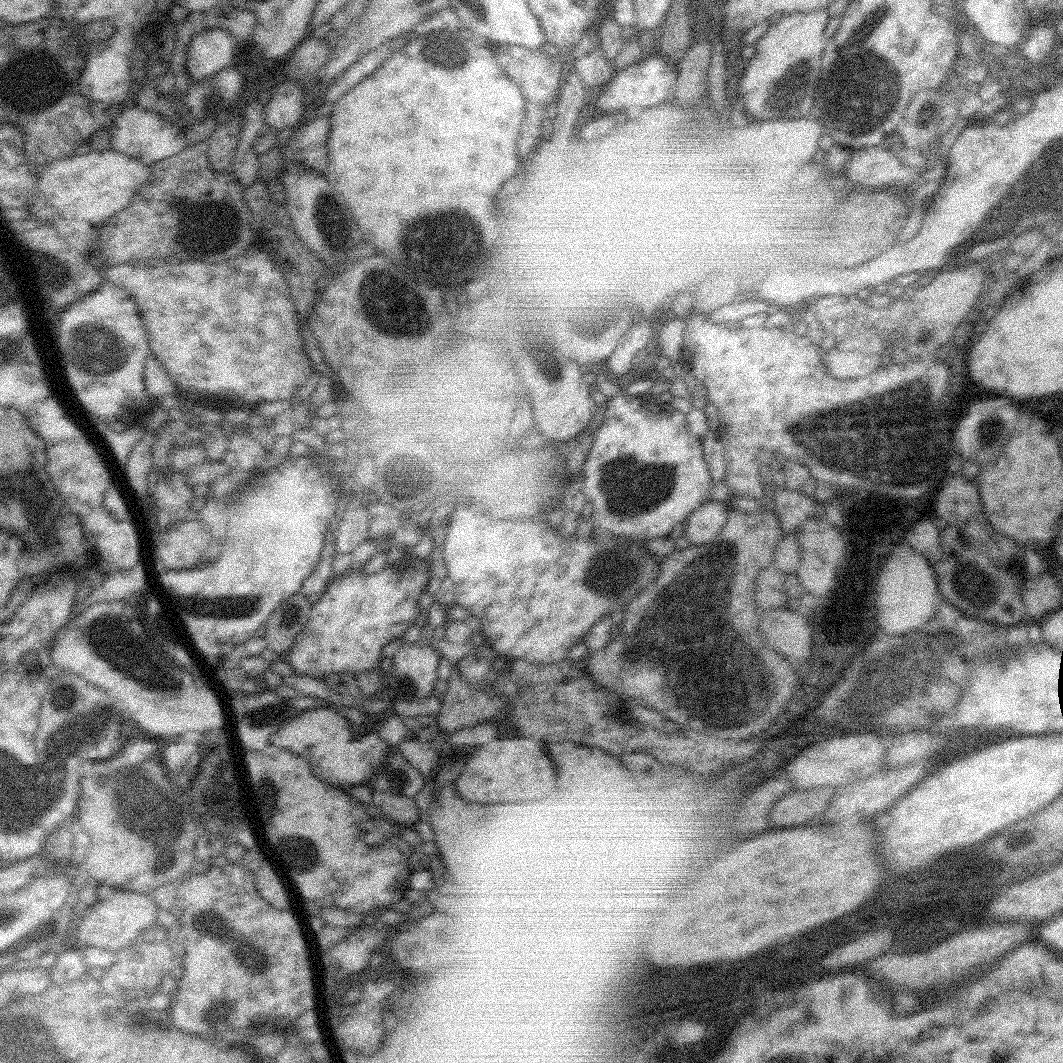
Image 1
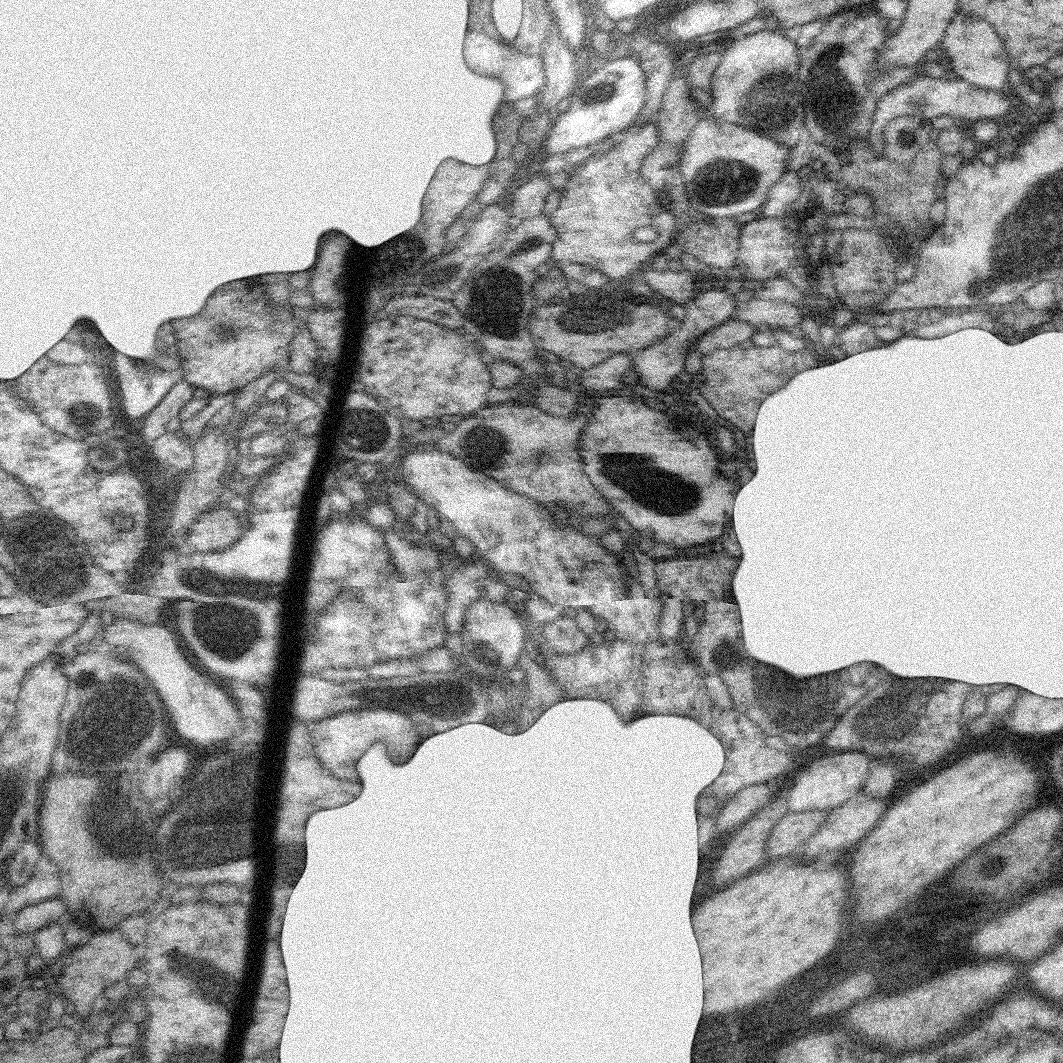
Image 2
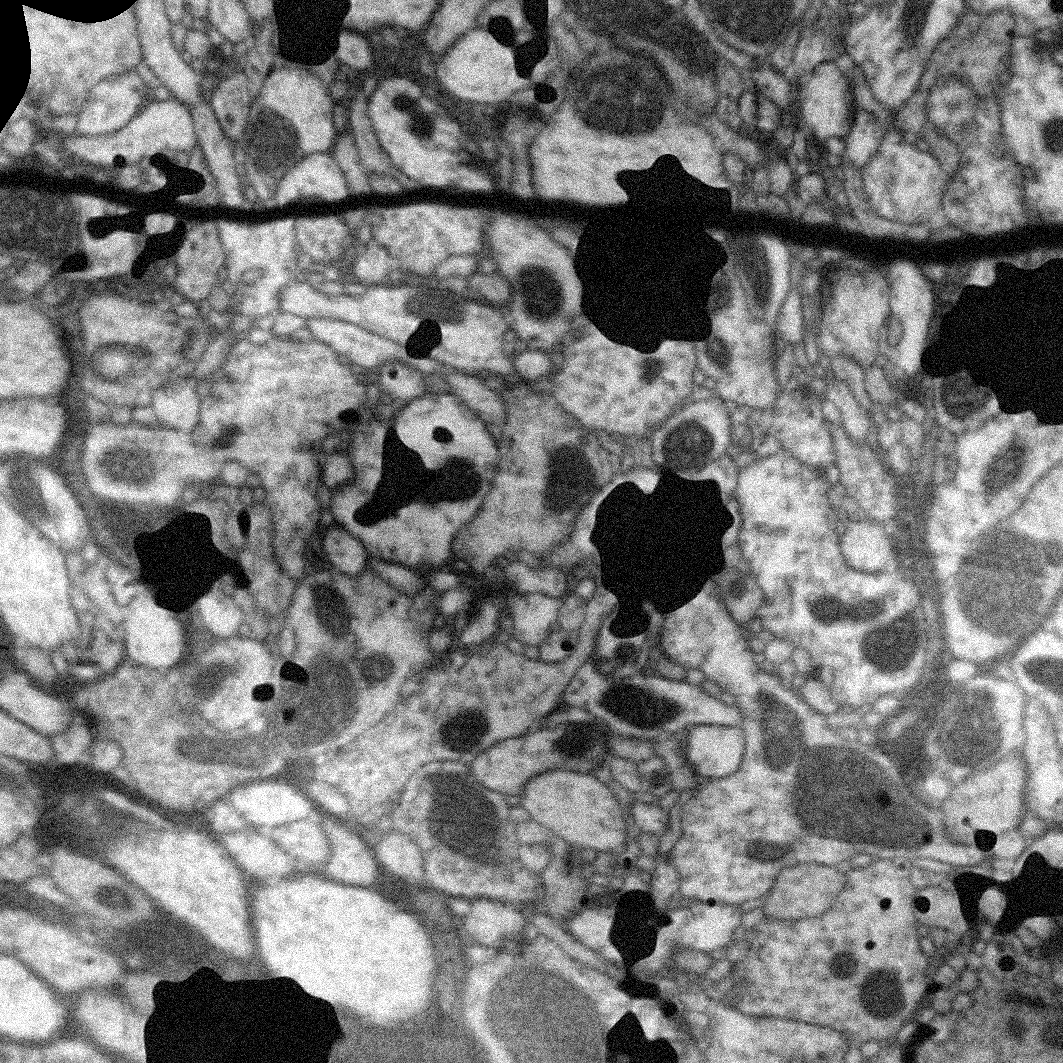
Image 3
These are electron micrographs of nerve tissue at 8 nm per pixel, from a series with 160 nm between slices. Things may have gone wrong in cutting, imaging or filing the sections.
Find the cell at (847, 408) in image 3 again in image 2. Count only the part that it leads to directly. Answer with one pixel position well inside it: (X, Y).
(199, 491)

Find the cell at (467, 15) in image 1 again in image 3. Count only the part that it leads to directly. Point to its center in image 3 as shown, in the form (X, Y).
(486, 64)

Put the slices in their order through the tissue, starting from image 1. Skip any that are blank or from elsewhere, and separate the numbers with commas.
1, 2, 3

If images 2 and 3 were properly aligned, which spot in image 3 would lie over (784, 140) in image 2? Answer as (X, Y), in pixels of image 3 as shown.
(259, 167)

